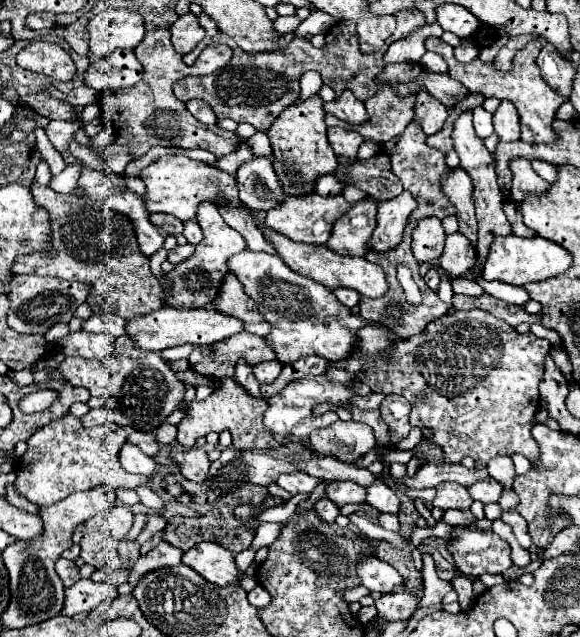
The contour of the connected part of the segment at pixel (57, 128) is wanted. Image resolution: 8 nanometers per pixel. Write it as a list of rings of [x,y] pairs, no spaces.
[[[50,121],[48,127],[46,127],[46,135],[48,139],[52,141],[52,145],[62,153],[66,165],[74,165],[74,163],[80,163],[78,159],[74,159],[68,151],[68,141],[72,139],[72,135],[76,133],[76,129],[80,127],[80,121],[74,121],[74,123],[68,123],[68,121]]]

